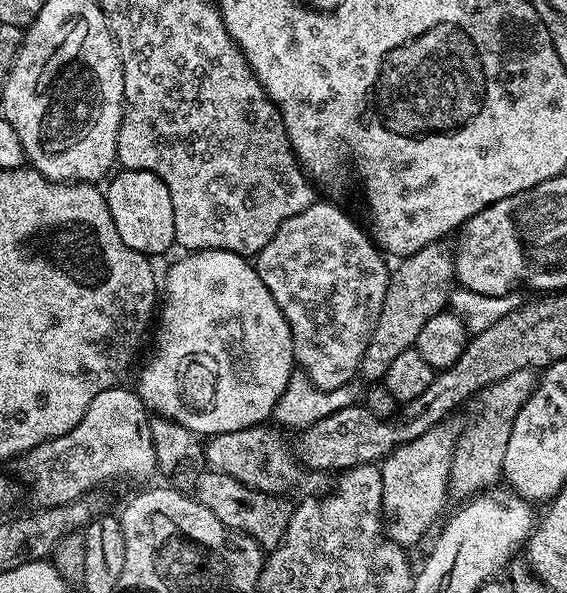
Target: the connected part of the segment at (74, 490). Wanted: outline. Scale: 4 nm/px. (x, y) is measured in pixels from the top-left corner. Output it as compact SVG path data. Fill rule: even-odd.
M111 387L98 393L98 397L90 401L90 409L86 409L82 421L78 421L78 425L74 425L70 433L62 433L62 437L54 437L30 449L28 454L19 460L20 475L24 478L37 508L61 507L75 499L85 498L92 493L88 491L110 482L111 479L148 479L152 474L157 474L158 464L154 457L154 445L148 424L150 412L139 394L135 390L127 391L126 387Z

